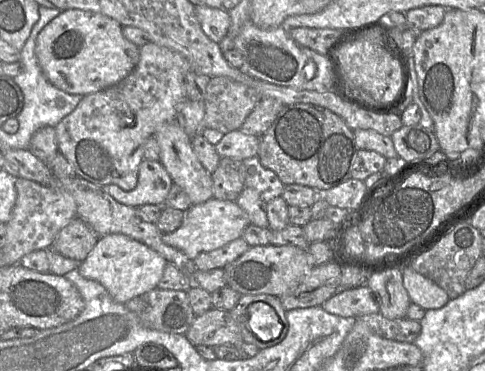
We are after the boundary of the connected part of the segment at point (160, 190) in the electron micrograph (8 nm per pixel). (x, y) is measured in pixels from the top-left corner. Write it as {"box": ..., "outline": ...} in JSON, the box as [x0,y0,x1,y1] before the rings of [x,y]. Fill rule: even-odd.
{"box":[103,159,173,208],"outline":[[[143,159],[139,165],[138,182],[131,191],[124,191],[111,184],[103,186],[106,193],[126,206],[139,208],[150,204],[164,206],[173,181],[160,161]]]}

